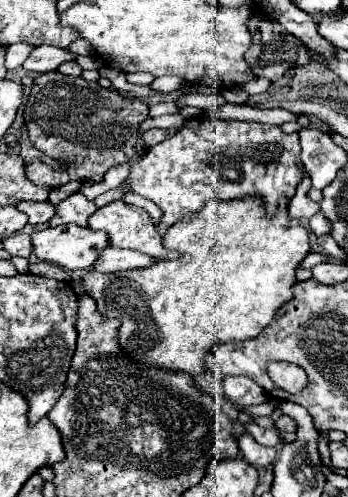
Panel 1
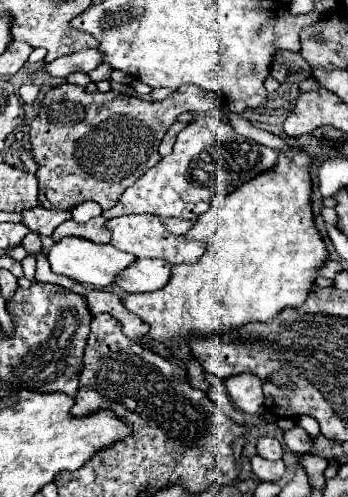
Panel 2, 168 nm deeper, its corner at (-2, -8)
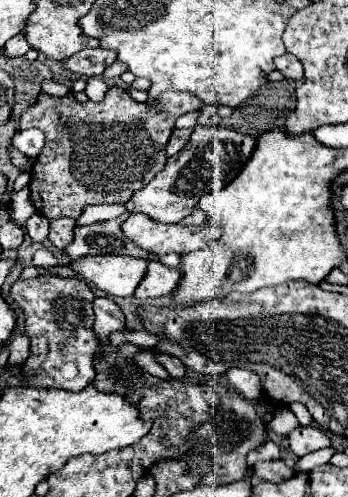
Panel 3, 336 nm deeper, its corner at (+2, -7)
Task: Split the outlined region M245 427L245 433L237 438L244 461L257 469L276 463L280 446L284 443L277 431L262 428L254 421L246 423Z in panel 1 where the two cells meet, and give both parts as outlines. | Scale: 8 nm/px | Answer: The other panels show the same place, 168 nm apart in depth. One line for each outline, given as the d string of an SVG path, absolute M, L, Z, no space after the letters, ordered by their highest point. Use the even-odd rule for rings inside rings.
M254 421L246 423L245 427L245 432L248 432L250 436L262 446L280 448L284 443L283 440L278 437L278 434L276 434L276 430L262 428L262 426L259 426Z
M248 432L237 438L237 442L241 450L240 456L251 466L258 469L277 462L280 448L262 446Z

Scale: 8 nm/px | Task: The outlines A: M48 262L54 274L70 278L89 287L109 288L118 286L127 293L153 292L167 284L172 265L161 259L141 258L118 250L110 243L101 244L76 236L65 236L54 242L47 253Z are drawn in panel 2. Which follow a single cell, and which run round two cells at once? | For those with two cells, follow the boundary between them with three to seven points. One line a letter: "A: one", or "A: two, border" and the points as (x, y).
A: two, border (136, 260), (127, 265), (114, 278), (114, 283)

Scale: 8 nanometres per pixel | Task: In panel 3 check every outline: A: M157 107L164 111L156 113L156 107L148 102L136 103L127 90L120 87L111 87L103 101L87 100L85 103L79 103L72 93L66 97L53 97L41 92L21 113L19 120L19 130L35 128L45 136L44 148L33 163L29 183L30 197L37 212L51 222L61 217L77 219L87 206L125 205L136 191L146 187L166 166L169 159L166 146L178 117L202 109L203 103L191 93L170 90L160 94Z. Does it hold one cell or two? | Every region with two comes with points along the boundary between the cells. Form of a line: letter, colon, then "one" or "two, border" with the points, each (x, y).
A: one

